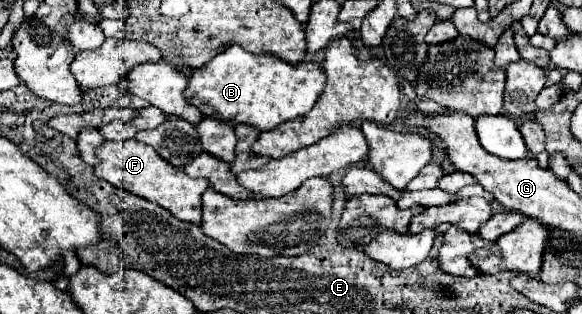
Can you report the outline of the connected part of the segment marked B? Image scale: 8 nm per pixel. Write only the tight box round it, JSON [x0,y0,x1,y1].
[185,44,325,130]

